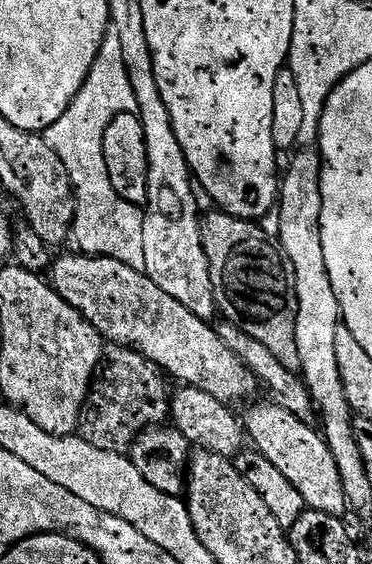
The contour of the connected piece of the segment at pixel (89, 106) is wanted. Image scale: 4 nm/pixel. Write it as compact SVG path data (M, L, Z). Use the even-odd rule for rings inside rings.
M113 32L107 33L104 44L84 80L84 84L72 100L72 104L56 124L52 124L44 131L46 143L64 160L64 168L68 168L68 176L74 189L74 229L73 241L78 241L77 249L83 254L96 258L111 258L120 260L120 264L128 264L132 268L142 270L144 264L144 220L143 211L124 200L112 188L112 180L108 177L108 164L104 164L104 128L116 120L121 114L137 114L136 92L132 92L132 83L128 80L128 68L124 68L124 52L120 49L120 36Z

